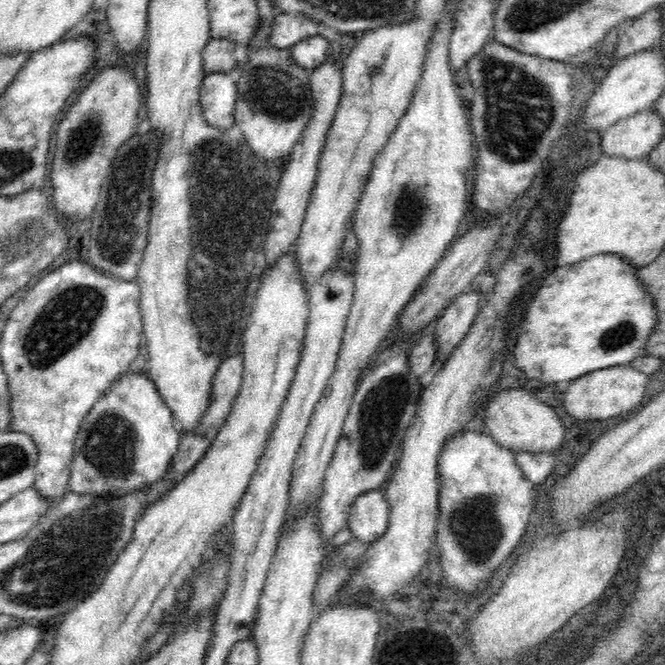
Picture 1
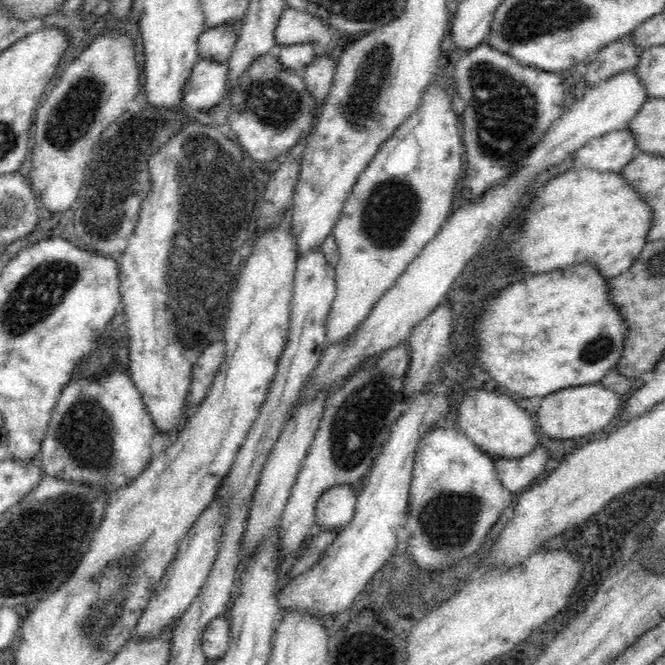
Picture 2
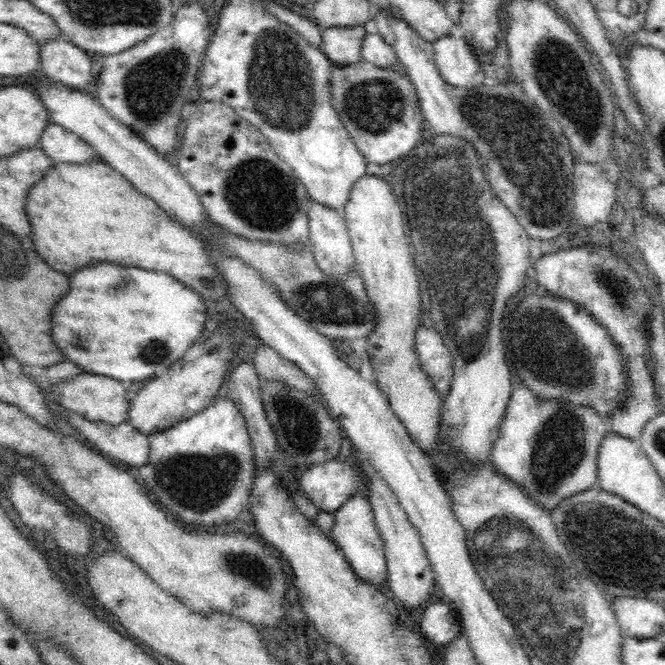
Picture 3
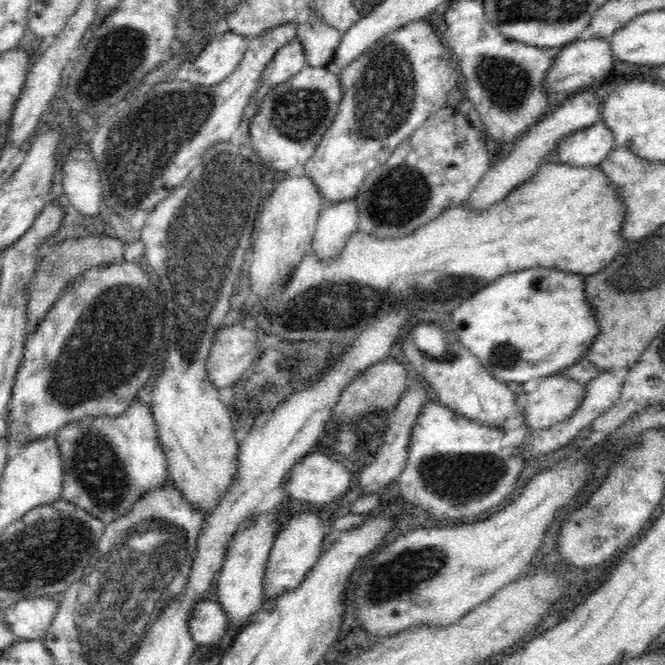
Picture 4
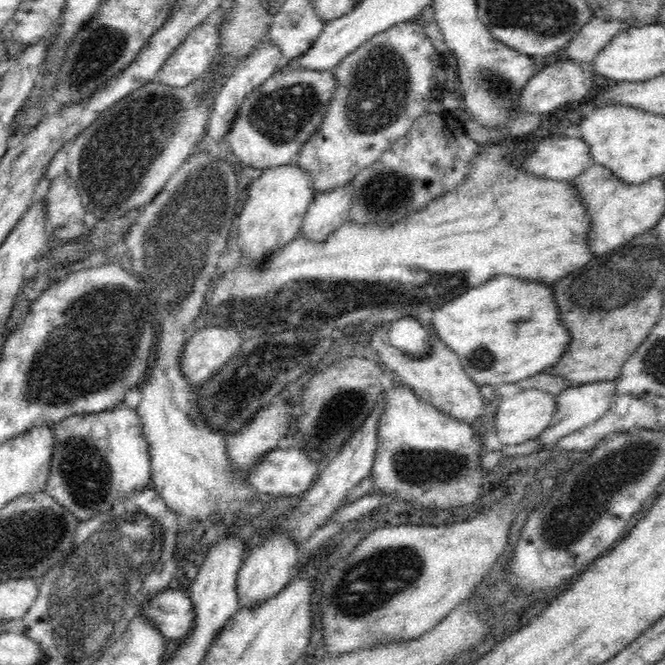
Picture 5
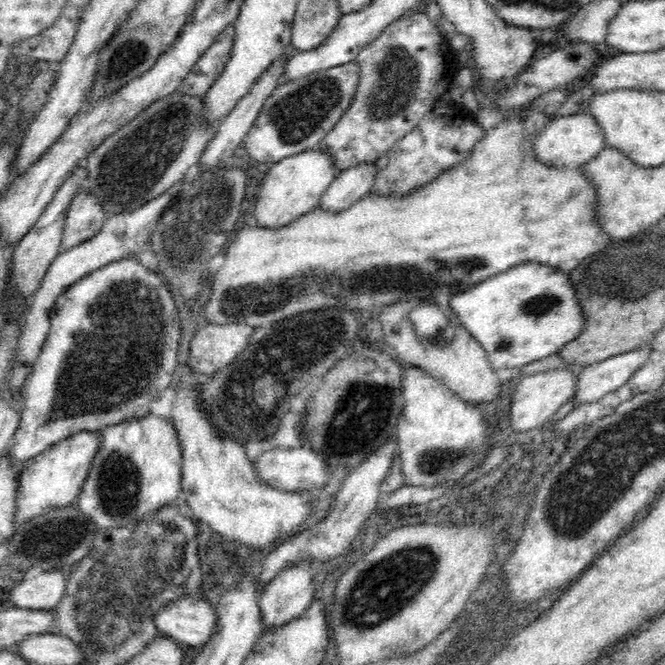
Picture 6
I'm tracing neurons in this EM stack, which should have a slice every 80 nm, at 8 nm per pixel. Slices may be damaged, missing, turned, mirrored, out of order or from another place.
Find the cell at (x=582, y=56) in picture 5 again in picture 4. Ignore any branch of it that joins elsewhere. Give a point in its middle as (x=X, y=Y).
(x=617, y=11)

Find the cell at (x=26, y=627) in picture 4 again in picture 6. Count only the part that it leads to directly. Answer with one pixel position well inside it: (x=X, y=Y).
(x=44, y=591)

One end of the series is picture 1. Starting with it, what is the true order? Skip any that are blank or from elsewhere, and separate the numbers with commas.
1, 2, 3, 4, 5, 6

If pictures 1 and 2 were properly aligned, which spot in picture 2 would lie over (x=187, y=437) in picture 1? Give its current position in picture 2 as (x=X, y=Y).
(x=161, y=422)

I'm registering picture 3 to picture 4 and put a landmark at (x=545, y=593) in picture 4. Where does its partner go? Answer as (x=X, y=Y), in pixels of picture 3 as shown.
(x=124, y=593)

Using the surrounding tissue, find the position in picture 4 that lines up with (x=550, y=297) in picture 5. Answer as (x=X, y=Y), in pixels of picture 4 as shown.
(x=568, y=291)

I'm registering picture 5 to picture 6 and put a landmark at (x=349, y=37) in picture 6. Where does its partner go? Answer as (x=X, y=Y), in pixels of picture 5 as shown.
(x=337, y=40)

